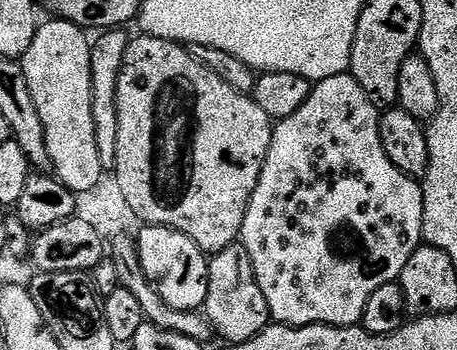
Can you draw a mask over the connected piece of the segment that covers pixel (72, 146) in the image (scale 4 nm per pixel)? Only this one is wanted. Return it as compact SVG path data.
M49 18L49 21L42 23L37 29L35 34L35 42L31 42L31 46L27 50L27 54L21 57L19 63L23 74L27 78L27 86L31 89L31 98L35 101L35 110L39 110L39 118L43 121L43 134L47 142L47 154L53 163L51 172L56 176L59 182L63 182L63 186L67 186L67 190L78 193L91 190L103 173L101 163L99 162L99 142L95 142L95 114L91 106L91 40L88 36L86 29L81 28L77 24L72 24L70 20L62 20L60 18Z

